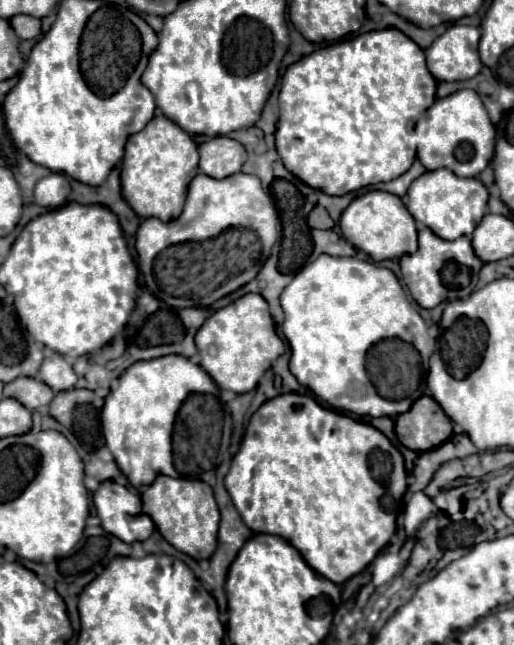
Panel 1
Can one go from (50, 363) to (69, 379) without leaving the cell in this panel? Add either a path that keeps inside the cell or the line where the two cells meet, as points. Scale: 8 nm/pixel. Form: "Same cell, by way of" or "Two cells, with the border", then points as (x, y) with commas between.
Same cell, by way of (66, 371)

